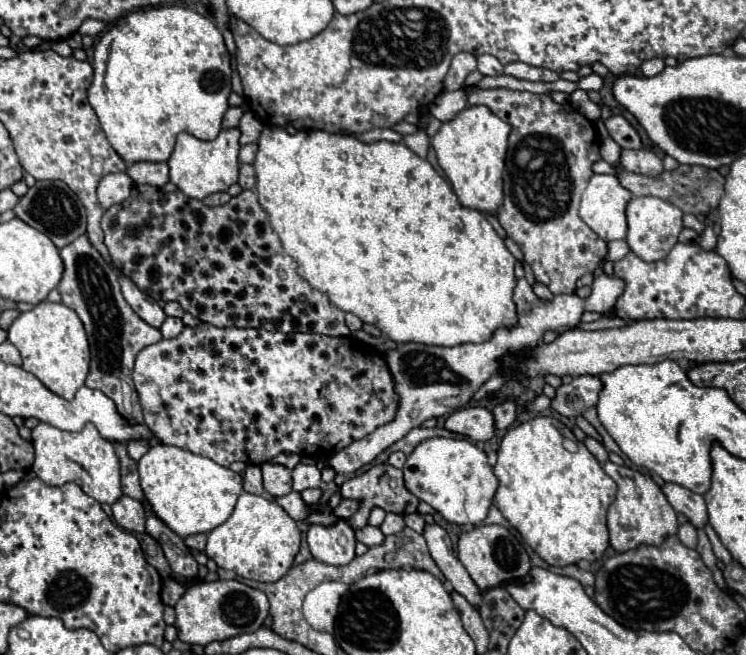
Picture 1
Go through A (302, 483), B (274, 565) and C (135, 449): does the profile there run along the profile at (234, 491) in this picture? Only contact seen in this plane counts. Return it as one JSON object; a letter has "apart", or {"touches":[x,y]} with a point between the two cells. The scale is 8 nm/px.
{"A":"apart","B":{"touches":[229,516]},"C":{"touches":[143,454]}}

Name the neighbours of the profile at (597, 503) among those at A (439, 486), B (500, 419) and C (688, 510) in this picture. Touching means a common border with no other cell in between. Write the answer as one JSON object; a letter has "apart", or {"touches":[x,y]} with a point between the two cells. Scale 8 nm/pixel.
{"A":{"touches":[498,484]},"B":{"touches":[508,427]},"C":"apart"}

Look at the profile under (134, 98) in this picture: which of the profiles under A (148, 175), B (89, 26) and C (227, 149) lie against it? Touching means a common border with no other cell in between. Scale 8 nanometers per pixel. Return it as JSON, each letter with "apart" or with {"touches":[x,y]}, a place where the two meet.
{"A":{"touches":[147,161]},"B":{"touches":[103,32]},"C":{"touches":[191,135]}}

